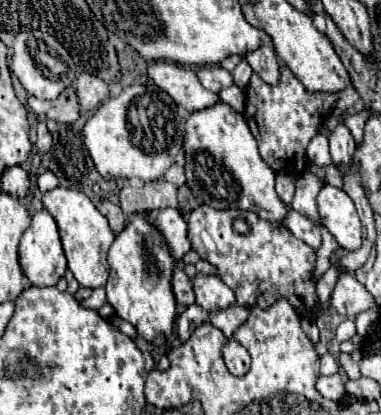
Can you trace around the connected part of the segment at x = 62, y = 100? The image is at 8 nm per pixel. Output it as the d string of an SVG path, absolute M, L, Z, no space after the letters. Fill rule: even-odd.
M65 88L57 100L53 102L37 102L33 100L33 110L39 116L51 118L61 124L71 124L79 118L79 100L73 88Z

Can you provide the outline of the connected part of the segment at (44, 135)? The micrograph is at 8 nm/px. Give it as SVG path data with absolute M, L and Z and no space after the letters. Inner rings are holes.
M39 122L37 124L37 150L41 152L41 154L45 154L45 152L49 152L51 150L51 134L49 134L49 130L47 130L47 124L45 122Z

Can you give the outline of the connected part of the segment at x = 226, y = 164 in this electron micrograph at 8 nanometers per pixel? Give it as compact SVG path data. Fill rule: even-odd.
M219 102L207 110L193 112L185 124L185 174L187 186L201 204L211 208L241 208L259 214L273 224L287 216L287 204L275 192L275 172L263 162L243 114Z

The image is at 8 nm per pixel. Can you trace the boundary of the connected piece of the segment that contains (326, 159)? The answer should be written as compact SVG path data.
M317 134L309 142L309 146L307 146L307 158L311 162L315 162L317 166L331 164L331 154L329 154L329 144L327 144L327 136L325 134Z

